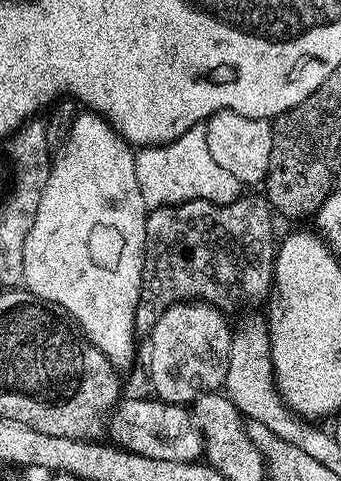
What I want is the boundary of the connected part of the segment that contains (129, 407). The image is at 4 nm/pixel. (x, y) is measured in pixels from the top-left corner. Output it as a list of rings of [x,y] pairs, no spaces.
[[[128,397],[117,404],[112,410],[106,429],[111,440],[119,448],[129,449],[131,453],[146,455],[146,459],[162,459],[174,463],[200,461],[204,453],[204,434],[196,418],[183,405],[169,405],[159,399],[147,401],[144,397]]]

